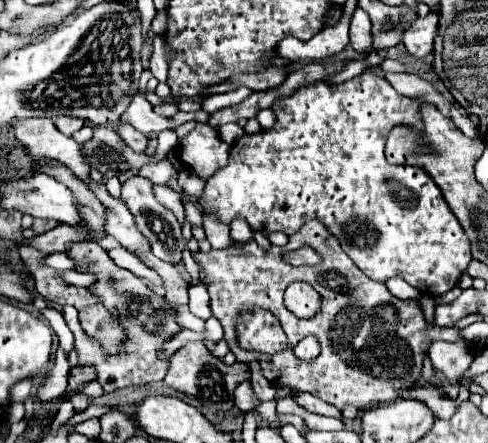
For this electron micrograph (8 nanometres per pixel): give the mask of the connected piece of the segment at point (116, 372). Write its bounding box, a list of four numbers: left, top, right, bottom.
[69,241,179,393]

